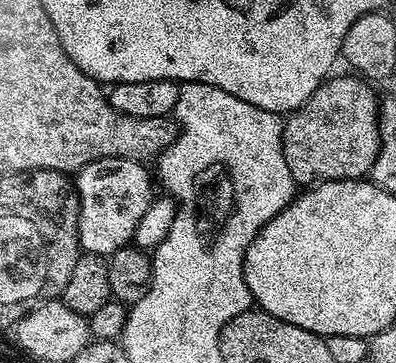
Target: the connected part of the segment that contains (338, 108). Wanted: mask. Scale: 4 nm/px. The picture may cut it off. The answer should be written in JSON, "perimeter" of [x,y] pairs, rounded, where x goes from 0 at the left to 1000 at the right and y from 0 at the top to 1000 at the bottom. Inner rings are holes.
{"perimeter":[[[874,201],[876,207],[848,204],[843,212],[818,218],[813,234],[780,267],[780,278],[763,284],[747,306],[732,309],[722,320],[715,342],[715,419],[720,421],[720,455],[730,455],[730,477],[742,488],[747,507],[793,510],[818,504],[833,493],[912,493],[934,485],[942,455],[957,430],[957,287],[960,275],[947,273],[947,251],[929,220],[896,201]]]}

